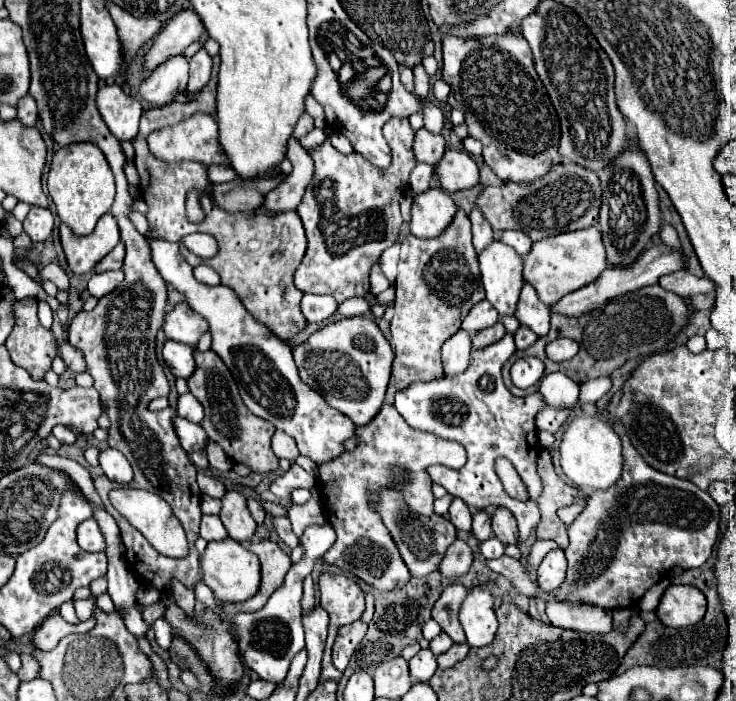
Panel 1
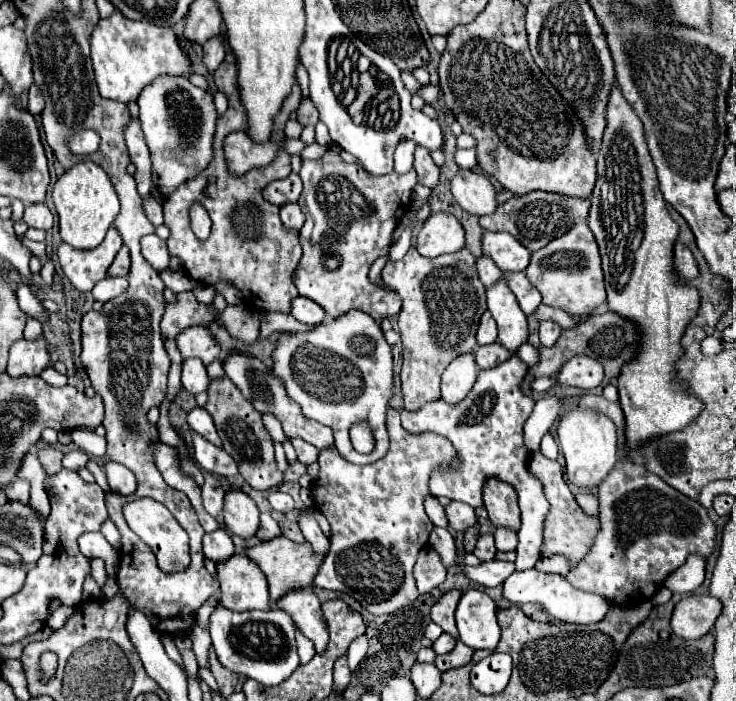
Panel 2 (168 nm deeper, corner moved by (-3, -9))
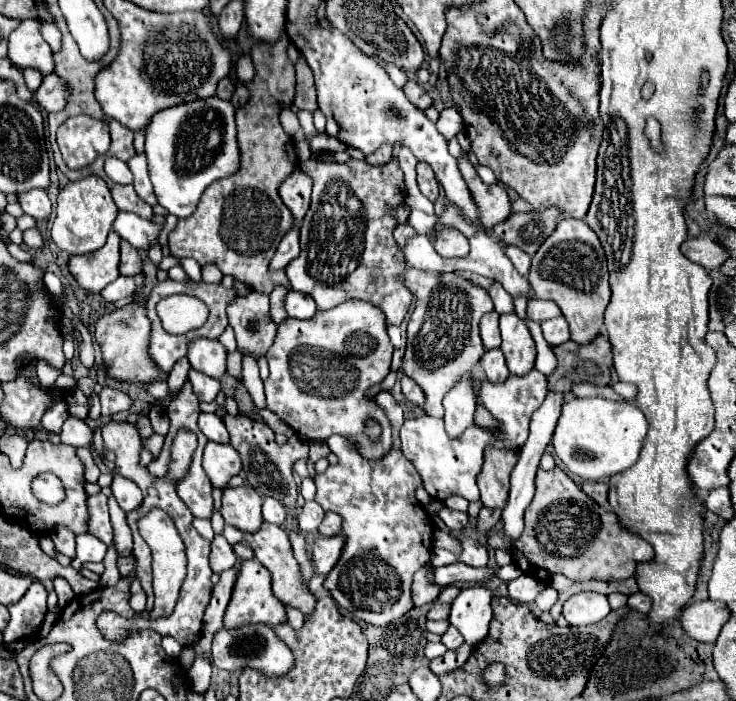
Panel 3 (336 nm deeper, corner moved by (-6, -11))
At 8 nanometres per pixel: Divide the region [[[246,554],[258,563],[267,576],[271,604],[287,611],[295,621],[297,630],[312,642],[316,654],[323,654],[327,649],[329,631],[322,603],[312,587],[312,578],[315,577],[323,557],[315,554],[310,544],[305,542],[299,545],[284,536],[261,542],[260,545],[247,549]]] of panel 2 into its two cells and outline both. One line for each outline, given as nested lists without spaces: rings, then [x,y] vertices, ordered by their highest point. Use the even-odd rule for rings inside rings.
[[[279,536],[272,541],[261,542],[260,545],[247,549],[246,554],[252,561],[258,563],[261,571],[267,576],[268,591],[273,605],[290,591],[312,587],[312,578],[315,577],[323,558],[314,553],[310,544],[305,542],[299,545],[284,536]]]
[[[313,587],[290,591],[275,606],[291,615],[297,630],[312,642],[316,654],[325,652],[329,641],[327,620]]]

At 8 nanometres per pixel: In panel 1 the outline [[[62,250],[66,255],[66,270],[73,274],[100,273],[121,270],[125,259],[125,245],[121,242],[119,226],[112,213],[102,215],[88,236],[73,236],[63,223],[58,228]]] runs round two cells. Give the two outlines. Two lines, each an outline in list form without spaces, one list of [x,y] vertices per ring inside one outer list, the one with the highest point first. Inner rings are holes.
[[[107,213],[102,215],[98,219],[98,223],[95,226],[94,231],[92,231],[88,236],[73,236],[71,231],[63,223],[60,224],[58,228],[60,242],[62,250],[66,255],[66,270],[69,269],[73,274],[87,274],[88,272],[93,273],[96,264],[108,255],[114,247],[118,245],[121,241],[121,235],[119,232],[119,226],[112,213]]]
[[[120,241],[108,255],[104,256],[104,258],[96,264],[93,273],[121,270],[124,264],[124,259],[125,245]]]

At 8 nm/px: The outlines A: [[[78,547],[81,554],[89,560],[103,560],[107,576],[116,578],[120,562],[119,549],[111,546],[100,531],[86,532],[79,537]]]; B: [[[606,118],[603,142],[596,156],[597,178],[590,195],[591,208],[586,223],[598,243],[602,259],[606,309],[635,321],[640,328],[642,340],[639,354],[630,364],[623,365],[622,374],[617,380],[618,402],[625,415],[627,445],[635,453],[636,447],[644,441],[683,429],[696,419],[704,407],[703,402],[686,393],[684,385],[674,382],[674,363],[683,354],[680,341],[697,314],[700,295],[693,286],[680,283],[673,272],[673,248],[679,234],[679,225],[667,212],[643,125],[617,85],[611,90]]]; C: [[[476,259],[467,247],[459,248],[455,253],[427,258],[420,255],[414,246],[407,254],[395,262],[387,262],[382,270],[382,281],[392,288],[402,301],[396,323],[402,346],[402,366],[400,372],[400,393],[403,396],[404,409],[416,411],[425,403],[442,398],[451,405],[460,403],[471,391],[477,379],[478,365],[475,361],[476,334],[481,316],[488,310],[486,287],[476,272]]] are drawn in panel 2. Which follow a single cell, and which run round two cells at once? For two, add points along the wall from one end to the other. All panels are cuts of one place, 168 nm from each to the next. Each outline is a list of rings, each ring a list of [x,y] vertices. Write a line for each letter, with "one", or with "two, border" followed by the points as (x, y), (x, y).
A: one
B: one
C: two, border (473, 352), (461, 352), (446, 365), (441, 373), (439, 386), (441, 397)

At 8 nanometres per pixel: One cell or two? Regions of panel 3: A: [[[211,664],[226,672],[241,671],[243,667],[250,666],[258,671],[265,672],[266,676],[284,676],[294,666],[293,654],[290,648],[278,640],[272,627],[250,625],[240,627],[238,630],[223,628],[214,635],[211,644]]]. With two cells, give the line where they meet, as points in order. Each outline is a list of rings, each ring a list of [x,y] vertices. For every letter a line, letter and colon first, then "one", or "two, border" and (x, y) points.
A: one

